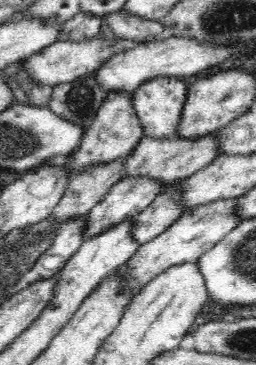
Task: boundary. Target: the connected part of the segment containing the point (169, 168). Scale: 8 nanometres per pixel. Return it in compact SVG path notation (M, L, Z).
M217 134L199 139L186 139L174 137L152 139L144 136L124 166L122 177L151 177L161 182L160 190L164 185L187 180L196 175L201 169L214 163L220 155L220 140Z

